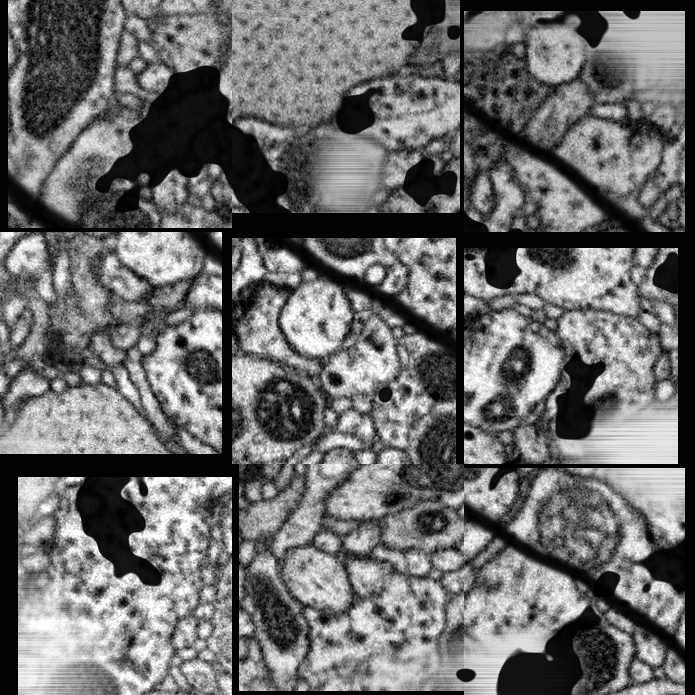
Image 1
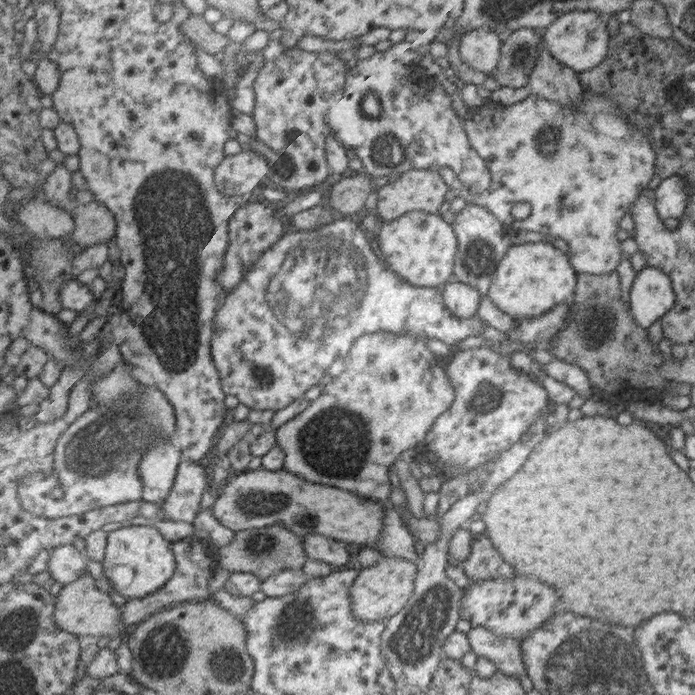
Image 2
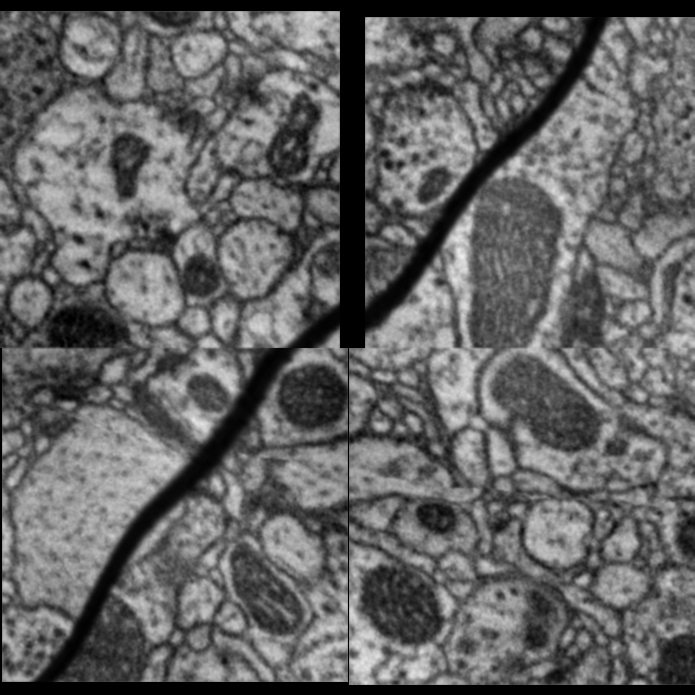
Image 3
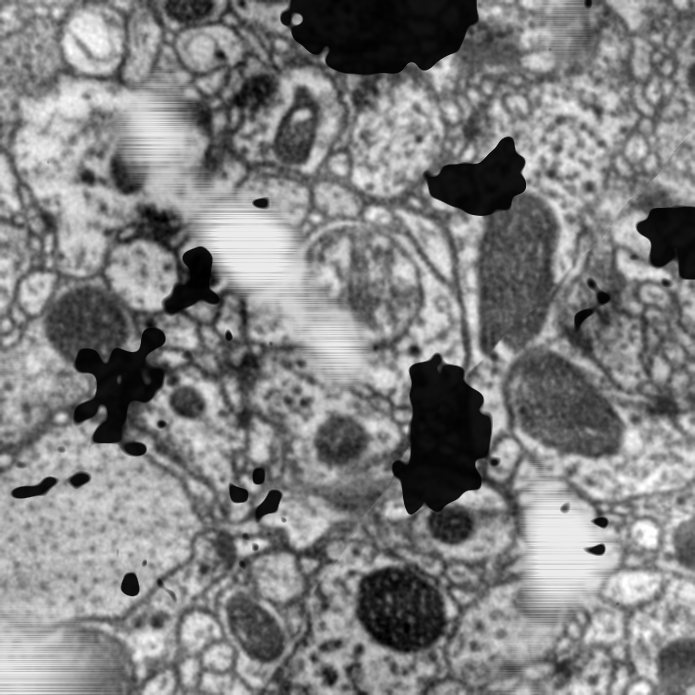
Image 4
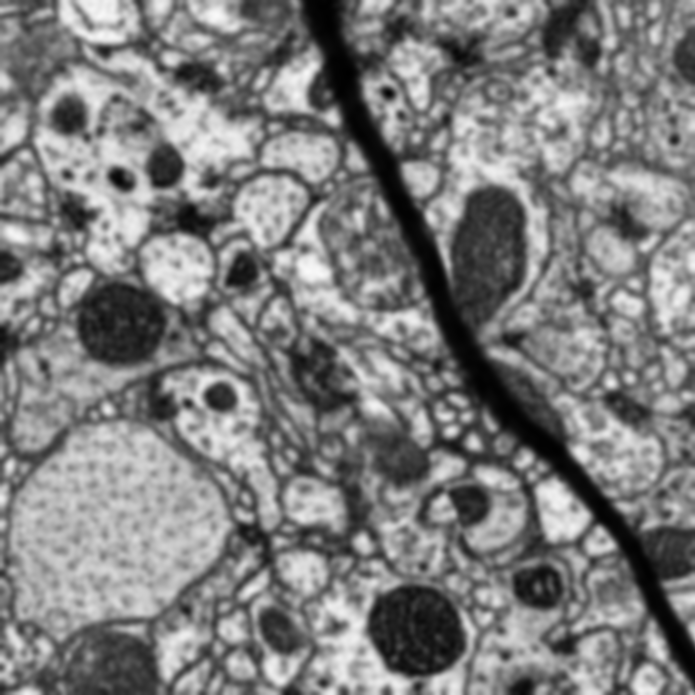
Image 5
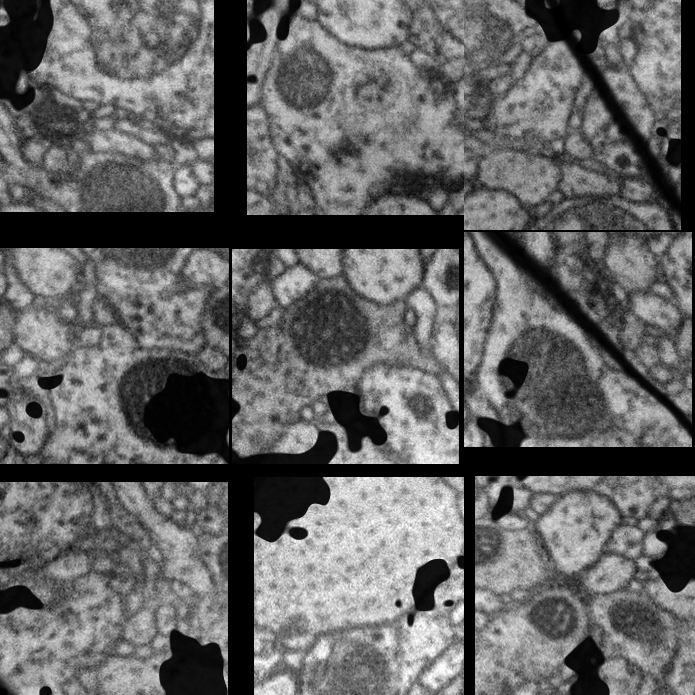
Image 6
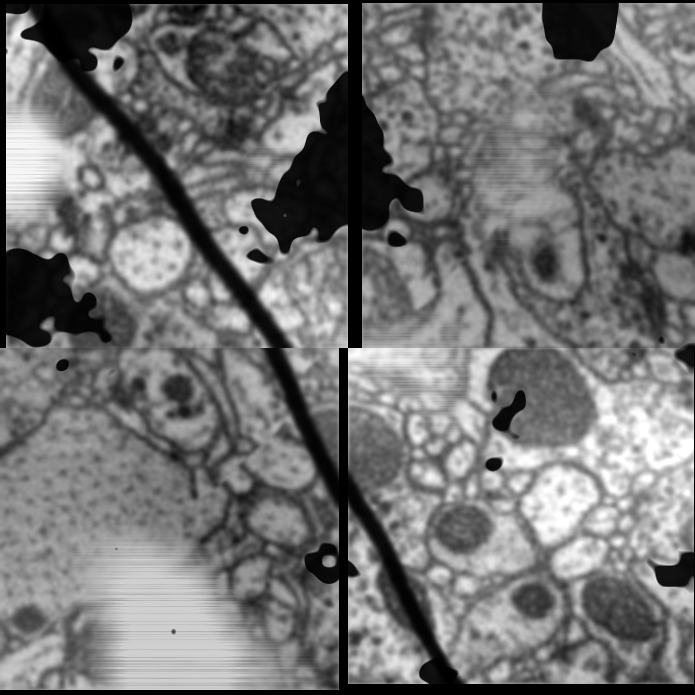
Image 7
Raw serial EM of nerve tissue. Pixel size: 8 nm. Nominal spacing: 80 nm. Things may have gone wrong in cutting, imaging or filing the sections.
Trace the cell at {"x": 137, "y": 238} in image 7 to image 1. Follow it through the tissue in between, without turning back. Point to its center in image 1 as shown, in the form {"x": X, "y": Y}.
{"x": 158, "y": 242}

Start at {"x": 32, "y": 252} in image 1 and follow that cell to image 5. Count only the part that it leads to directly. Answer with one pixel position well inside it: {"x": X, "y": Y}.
{"x": 70, "y": 288}

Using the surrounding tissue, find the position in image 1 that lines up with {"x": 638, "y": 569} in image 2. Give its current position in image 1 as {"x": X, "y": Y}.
{"x": 278, "y": 73}

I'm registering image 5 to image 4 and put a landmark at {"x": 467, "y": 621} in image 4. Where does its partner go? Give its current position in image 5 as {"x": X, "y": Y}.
{"x": 485, "y": 640}

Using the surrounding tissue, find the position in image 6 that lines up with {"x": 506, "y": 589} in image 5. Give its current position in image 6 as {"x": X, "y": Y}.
{"x": 520, "y": 620}

